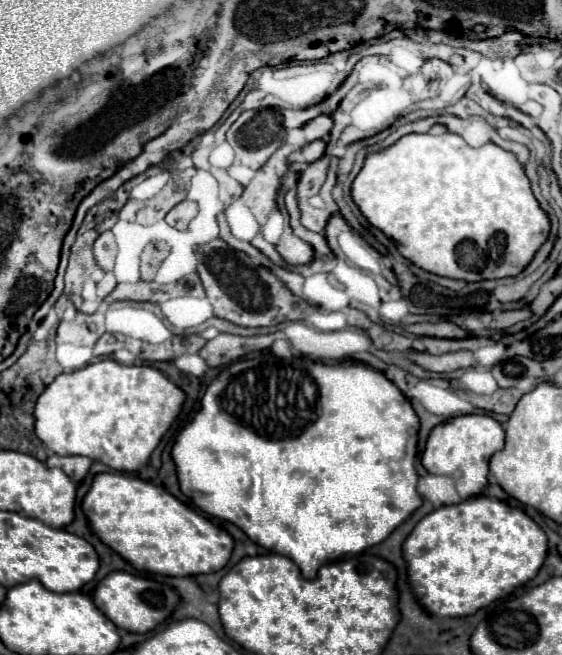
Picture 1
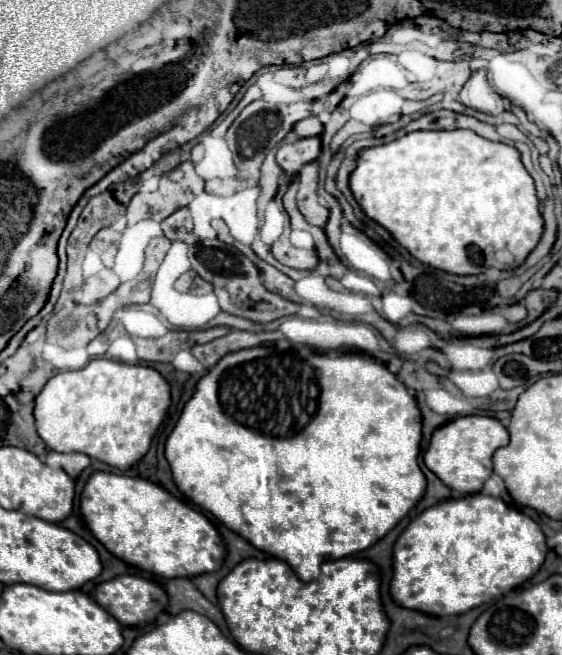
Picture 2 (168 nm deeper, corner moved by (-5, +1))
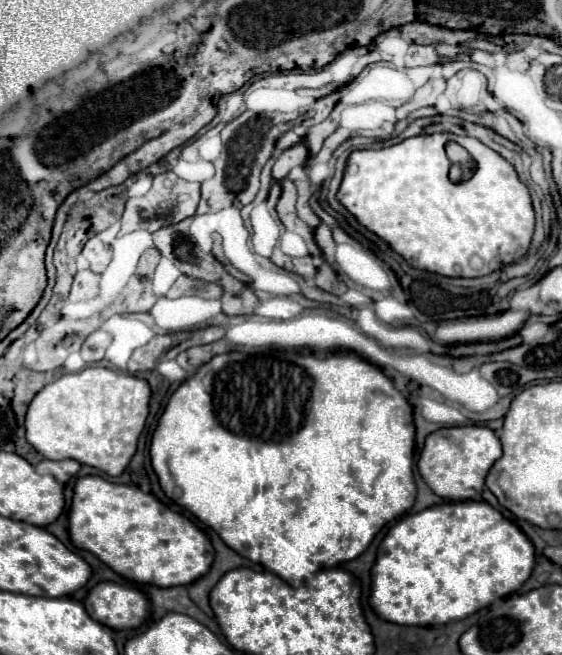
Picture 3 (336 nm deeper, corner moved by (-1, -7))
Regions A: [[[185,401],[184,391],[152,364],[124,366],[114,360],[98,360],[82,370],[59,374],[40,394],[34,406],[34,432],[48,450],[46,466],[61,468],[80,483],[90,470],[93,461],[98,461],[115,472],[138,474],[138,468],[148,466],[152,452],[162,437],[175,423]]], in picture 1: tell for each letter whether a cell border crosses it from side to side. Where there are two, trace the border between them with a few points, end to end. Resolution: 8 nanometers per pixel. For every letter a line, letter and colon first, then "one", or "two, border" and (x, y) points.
A: two, border (50, 453), (54, 452), (59, 455), (79, 454), (90, 457), (93, 460)

